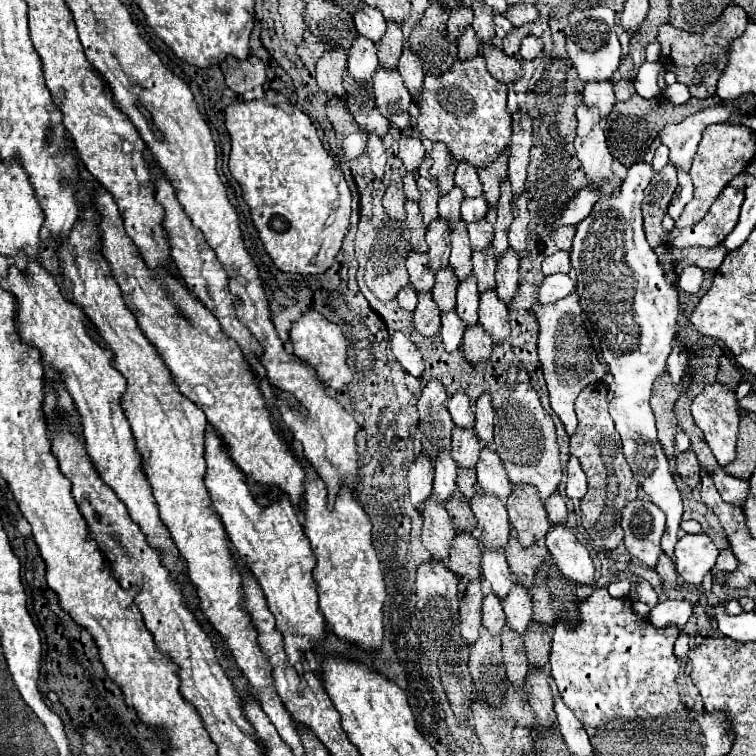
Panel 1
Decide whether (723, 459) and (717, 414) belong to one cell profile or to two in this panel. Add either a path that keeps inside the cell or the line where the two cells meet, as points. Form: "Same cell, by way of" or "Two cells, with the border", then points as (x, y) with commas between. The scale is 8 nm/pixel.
Same cell, by way of (720, 435)

